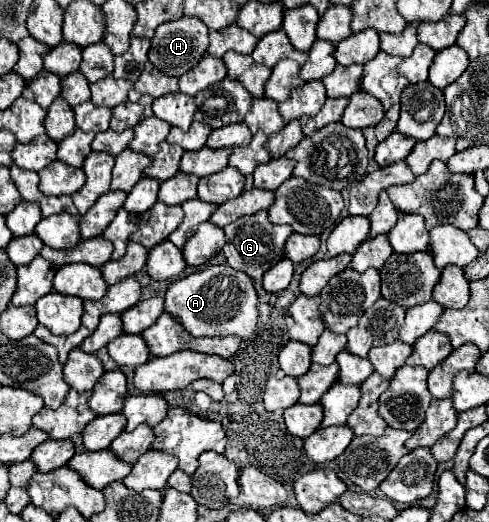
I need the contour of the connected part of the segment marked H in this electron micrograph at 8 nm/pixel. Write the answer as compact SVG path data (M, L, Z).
M184 16L176 22L166 22L156 28L156 36L152 38L148 58L166 76L182 76L194 64L198 64L198 60L206 54L206 48L208 48L208 28L198 18Z

